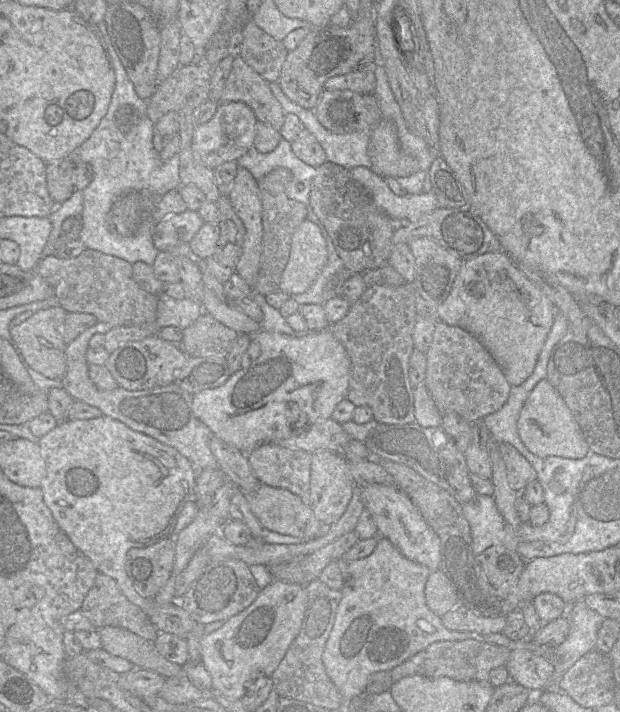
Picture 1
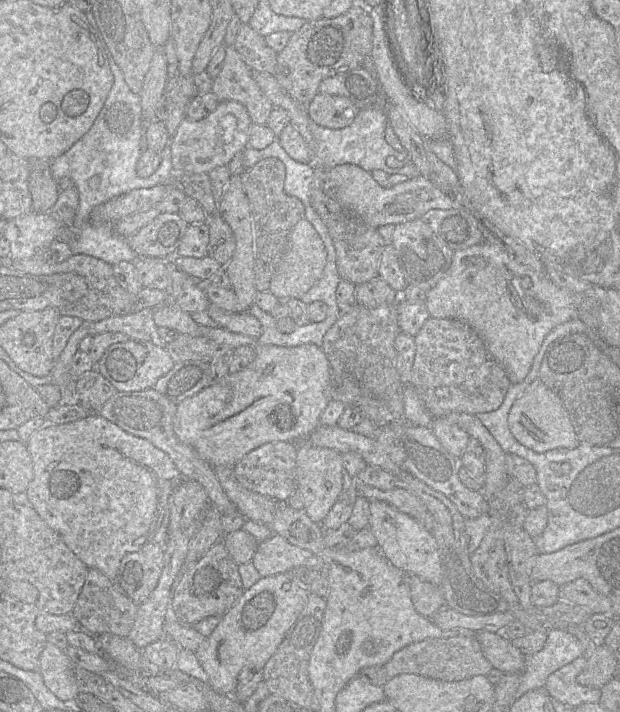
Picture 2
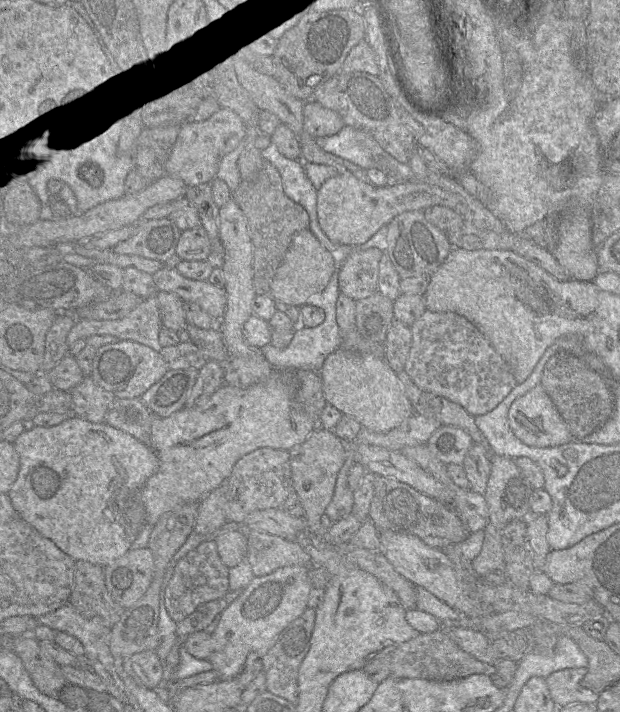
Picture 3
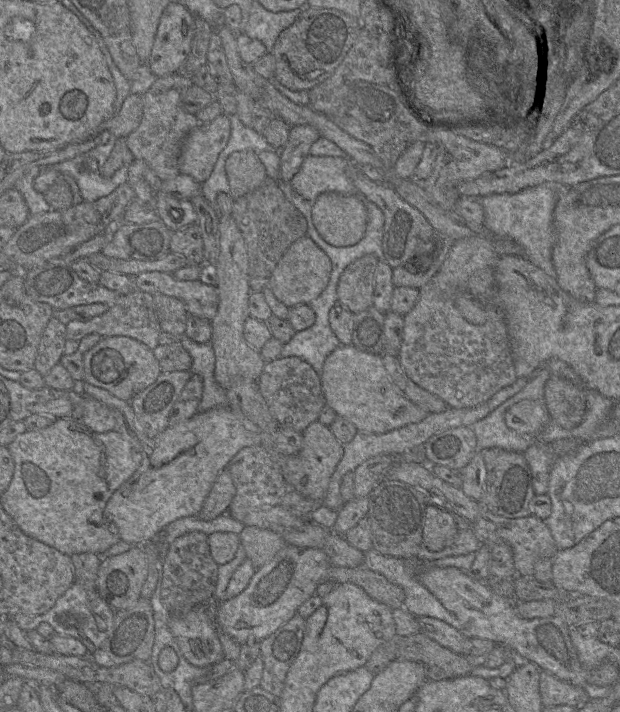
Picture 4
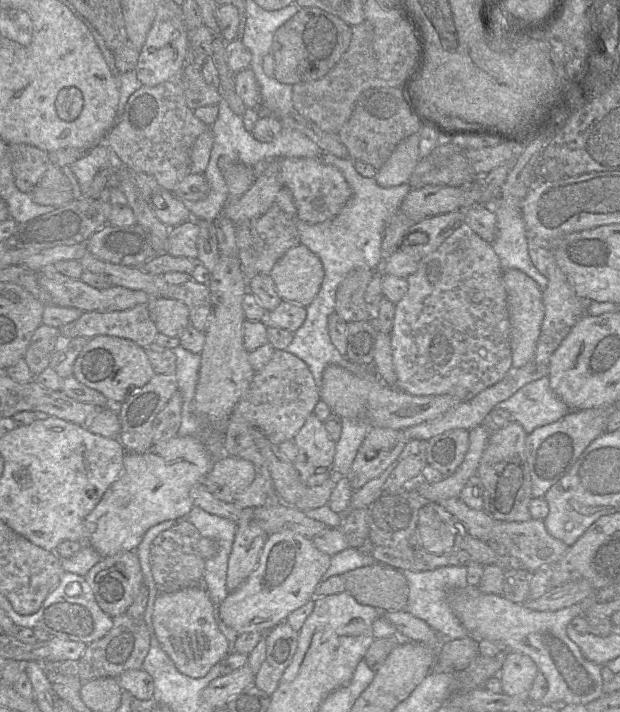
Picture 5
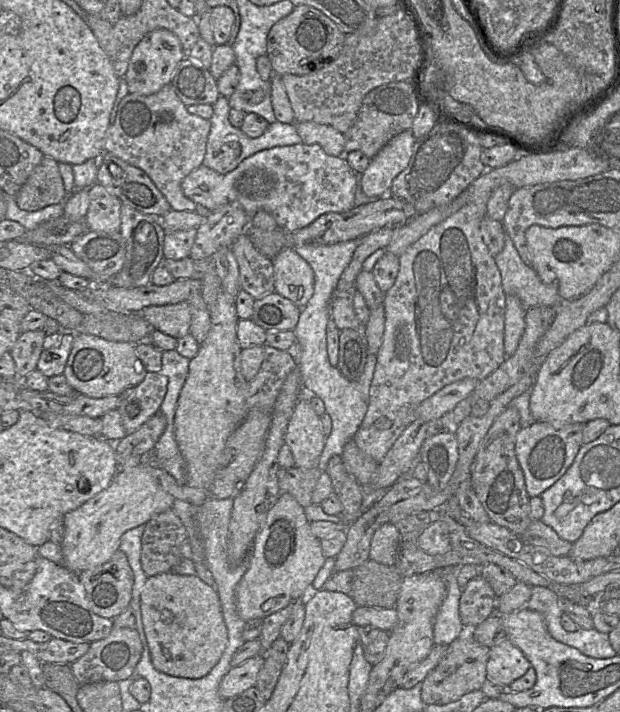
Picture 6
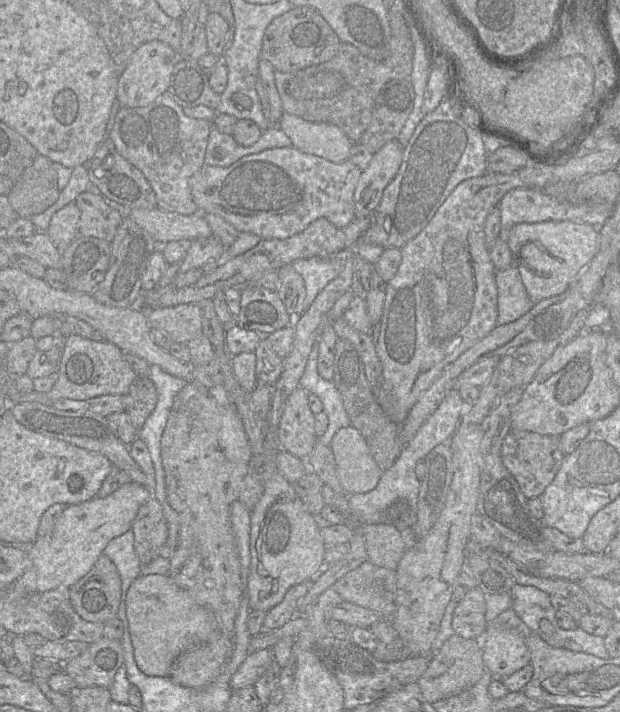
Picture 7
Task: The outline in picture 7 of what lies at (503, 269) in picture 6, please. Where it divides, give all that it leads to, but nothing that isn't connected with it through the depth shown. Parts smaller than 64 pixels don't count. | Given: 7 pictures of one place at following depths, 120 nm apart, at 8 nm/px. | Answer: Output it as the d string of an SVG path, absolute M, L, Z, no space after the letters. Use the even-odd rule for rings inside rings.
M515 266L496 271L497 325L511 323L527 313L534 305L529 298L520 273Z

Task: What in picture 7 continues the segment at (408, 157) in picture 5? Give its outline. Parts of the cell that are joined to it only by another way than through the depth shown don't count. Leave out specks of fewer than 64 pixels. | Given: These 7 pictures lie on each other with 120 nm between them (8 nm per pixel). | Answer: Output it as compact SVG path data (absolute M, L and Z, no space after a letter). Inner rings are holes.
M397 139L379 149L362 171L354 191L355 218L372 217L387 185L396 176L404 148Z

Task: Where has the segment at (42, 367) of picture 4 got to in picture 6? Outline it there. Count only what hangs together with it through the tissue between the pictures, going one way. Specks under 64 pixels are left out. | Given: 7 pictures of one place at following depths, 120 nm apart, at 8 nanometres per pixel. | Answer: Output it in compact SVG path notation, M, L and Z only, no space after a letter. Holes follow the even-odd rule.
M34 330L21 333L10 354L15 362L16 377L23 379L28 373L36 370L46 333Z

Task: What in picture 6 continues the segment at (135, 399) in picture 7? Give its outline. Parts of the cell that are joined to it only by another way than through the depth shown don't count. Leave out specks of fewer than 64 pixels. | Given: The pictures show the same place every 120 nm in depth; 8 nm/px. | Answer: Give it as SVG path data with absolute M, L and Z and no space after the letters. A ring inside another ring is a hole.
M147 372L143 381L120 396L119 411L127 435L137 431L160 410L167 392L168 378Z

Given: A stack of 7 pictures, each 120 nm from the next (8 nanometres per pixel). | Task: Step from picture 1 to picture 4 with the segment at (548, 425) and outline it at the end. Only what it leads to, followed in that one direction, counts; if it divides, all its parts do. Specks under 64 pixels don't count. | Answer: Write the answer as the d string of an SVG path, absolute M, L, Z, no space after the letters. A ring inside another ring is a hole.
M523 400L505 414L508 428L524 437L535 437L551 421L544 401Z

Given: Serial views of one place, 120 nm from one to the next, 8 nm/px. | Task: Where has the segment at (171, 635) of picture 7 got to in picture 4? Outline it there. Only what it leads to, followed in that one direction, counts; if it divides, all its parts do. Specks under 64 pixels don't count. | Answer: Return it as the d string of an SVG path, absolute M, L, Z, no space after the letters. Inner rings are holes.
M197 605L184 615L171 615L168 627L184 658L193 666L214 665L224 658L222 644L208 614L208 605Z

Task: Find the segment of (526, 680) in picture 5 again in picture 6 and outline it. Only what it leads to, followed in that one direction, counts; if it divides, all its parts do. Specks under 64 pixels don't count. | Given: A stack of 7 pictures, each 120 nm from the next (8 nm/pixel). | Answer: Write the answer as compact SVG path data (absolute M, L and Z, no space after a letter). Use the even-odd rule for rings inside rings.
M508 638L500 640L489 649L487 678L505 690L532 667L523 652Z

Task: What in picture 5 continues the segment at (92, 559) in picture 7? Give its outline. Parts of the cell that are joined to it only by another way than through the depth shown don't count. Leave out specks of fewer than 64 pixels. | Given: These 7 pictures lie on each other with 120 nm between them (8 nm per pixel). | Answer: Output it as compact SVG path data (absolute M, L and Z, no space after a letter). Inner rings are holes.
M176 435L166 440L154 443L149 449L143 453L129 453L123 459L123 472L120 477L105 491L101 500L96 507L87 515L86 522L88 523L89 539L86 544L91 546L102 558L114 556L120 552L135 551L137 546L141 543L145 533L152 526L168 520L175 520L186 516L194 507L193 500L190 496L190 490L197 484L203 484L205 477L210 471L212 459L202 442L192 436Z

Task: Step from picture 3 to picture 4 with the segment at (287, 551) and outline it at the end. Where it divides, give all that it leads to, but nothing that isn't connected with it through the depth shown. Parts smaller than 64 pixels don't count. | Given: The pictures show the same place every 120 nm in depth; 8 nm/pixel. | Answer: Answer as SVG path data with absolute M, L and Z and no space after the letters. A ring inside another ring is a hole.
M245 526L239 537L247 558L256 569L269 562L287 545L278 533L255 526Z

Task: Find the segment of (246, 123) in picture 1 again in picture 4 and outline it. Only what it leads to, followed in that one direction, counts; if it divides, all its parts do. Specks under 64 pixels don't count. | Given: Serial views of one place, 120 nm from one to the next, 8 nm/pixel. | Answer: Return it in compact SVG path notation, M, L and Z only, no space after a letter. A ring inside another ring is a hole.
M224 113L191 130L183 142L178 159L180 173L191 176L200 184L206 181L230 135L230 119Z

